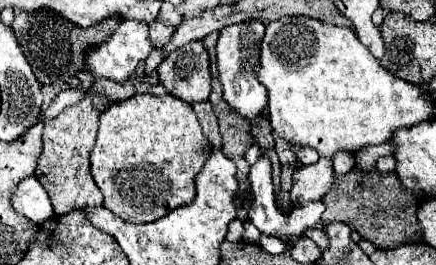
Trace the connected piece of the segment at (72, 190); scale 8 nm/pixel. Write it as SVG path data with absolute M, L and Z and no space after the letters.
M141 62L141 68L125 80L125 84L115 84L113 80L95 80L93 88L87 92L87 96L73 106L67 106L59 116L47 118L43 124L43 152L35 170L37 180L41 180L43 188L47 190L55 214L69 214L77 208L85 206L103 206L103 194L97 188L91 168L89 168L89 154L93 150L97 130L99 130L99 114L97 108L93 108L93 96L105 96L105 100L113 100L113 104L131 98L133 96L133 84L137 84L137 76L145 74L145 62Z

